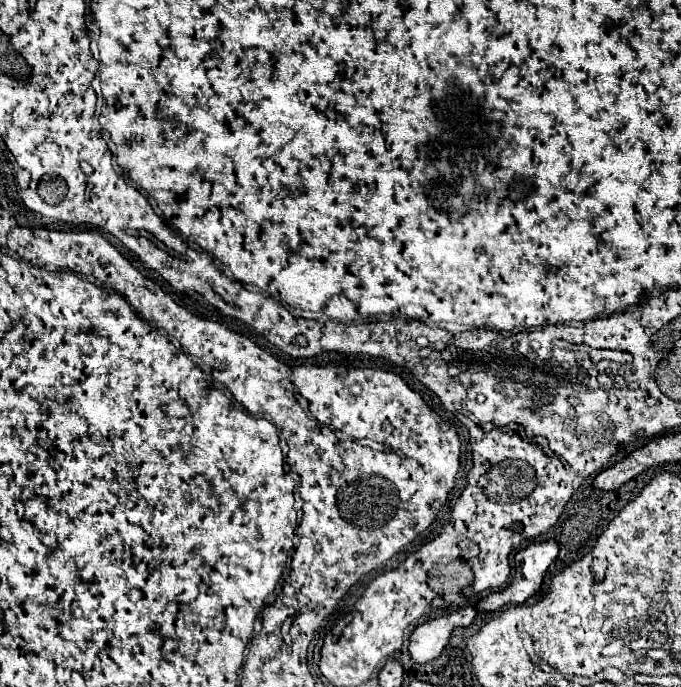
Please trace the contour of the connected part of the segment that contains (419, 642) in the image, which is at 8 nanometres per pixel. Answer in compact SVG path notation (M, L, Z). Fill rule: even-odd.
M464 608L440 618L434 618L422 626L418 626L410 636L410 658L416 664L428 664L436 660L446 648L454 628L470 626L474 618L474 608Z

